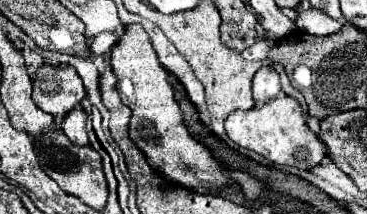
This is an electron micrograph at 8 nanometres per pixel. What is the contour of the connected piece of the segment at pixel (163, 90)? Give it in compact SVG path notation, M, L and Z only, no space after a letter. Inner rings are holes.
M131 24L131 28L125 28L119 42L111 48L111 68L119 80L125 78L131 82L131 90L119 90L119 94L123 104L129 106L133 112L129 122L129 136L135 146L141 148L141 152L147 156L151 168L161 170L169 180L203 194L209 194L213 188L221 188L223 184L231 184L229 172L211 158L205 146L189 136L183 124L183 114L175 102L167 72L157 60L157 54L143 26Z

